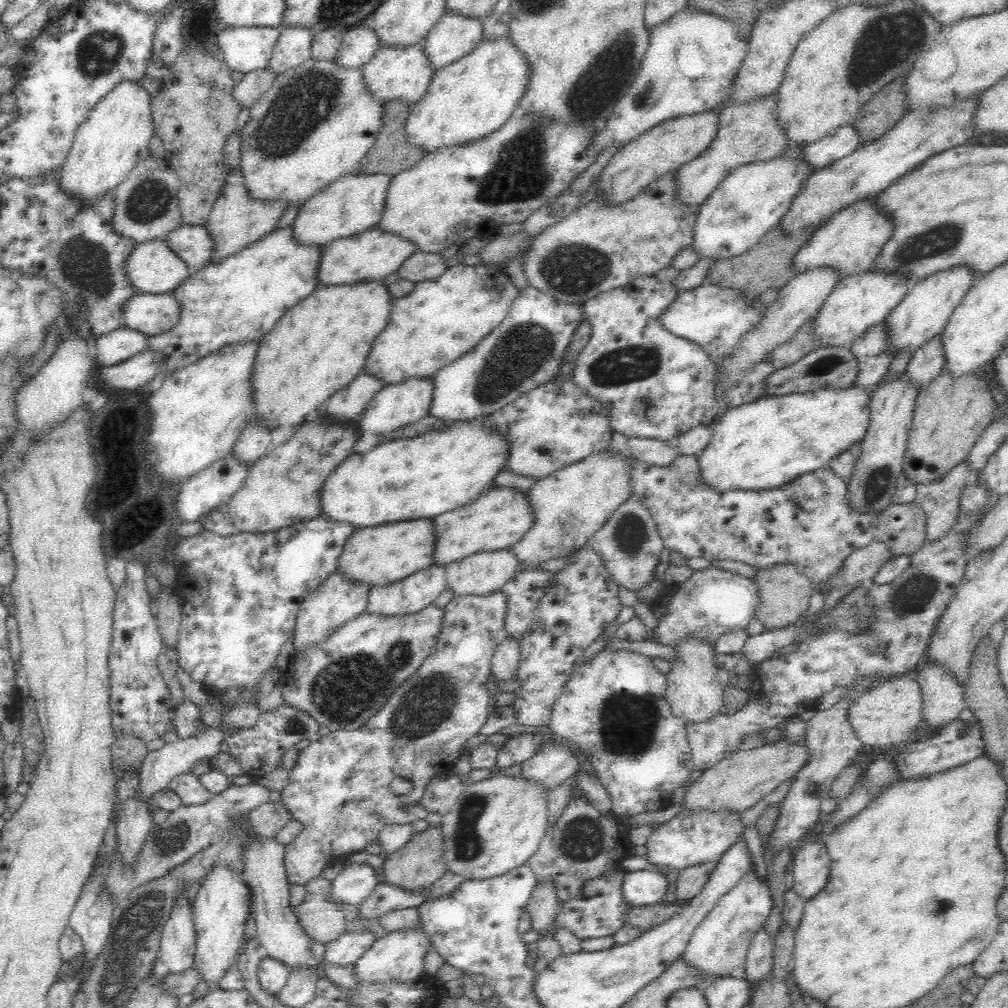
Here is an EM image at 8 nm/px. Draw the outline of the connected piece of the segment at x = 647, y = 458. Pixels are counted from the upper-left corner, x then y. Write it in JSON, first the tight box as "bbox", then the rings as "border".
{"bbox":[627,438,679,466],"border":[[[628,438],[627,448],[636,460],[645,462],[649,466],[668,466],[679,455],[674,443],[653,438]]]}

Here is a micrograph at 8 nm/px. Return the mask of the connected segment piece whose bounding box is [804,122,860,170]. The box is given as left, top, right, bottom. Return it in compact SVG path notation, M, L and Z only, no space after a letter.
M854 122L833 128L829 133L809 142L804 148L804 157L816 170L831 162L852 154L860 146L860 131Z

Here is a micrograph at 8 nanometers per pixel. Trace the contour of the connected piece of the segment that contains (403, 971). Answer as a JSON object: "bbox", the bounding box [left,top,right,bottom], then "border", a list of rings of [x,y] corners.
{"bbox":[351,922,433,982],"border":[[[422,922],[408,928],[388,932],[382,938],[376,939],[370,950],[364,952],[362,958],[356,960],[351,967],[358,981],[382,982],[382,980],[414,980],[423,972],[426,954],[433,949],[432,937],[424,929]]]}

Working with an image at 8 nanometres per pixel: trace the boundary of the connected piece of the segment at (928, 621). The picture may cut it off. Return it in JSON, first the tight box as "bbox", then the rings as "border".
{"bbox":[686,489,1003,771],"border":[[[987,489],[987,494],[988,500],[981,507],[966,511],[965,514],[964,511],[960,511],[944,536],[924,541],[921,547],[911,554],[910,566],[901,575],[895,576],[887,584],[871,581],[863,585],[865,589],[863,598],[865,598],[867,612],[869,612],[867,627],[858,627],[855,631],[848,631],[842,627],[830,627],[830,625],[820,627],[802,642],[798,642],[796,651],[769,658],[757,666],[752,677],[753,683],[746,690],[749,700],[742,708],[738,708],[732,714],[716,714],[704,722],[686,723],[687,738],[695,769],[706,771],[736,751],[746,735],[764,733],[768,729],[781,726],[793,716],[798,717],[806,706],[810,706],[825,692],[832,690],[835,686],[850,684],[858,675],[878,672],[884,676],[898,676],[910,669],[915,669],[925,659],[924,655],[931,643],[934,628],[948,606],[952,593],[964,576],[965,567],[972,556],[968,548],[970,548],[970,538],[972,538],[974,528],[982,524],[984,516],[999,503],[1003,496],[994,489]]]}

